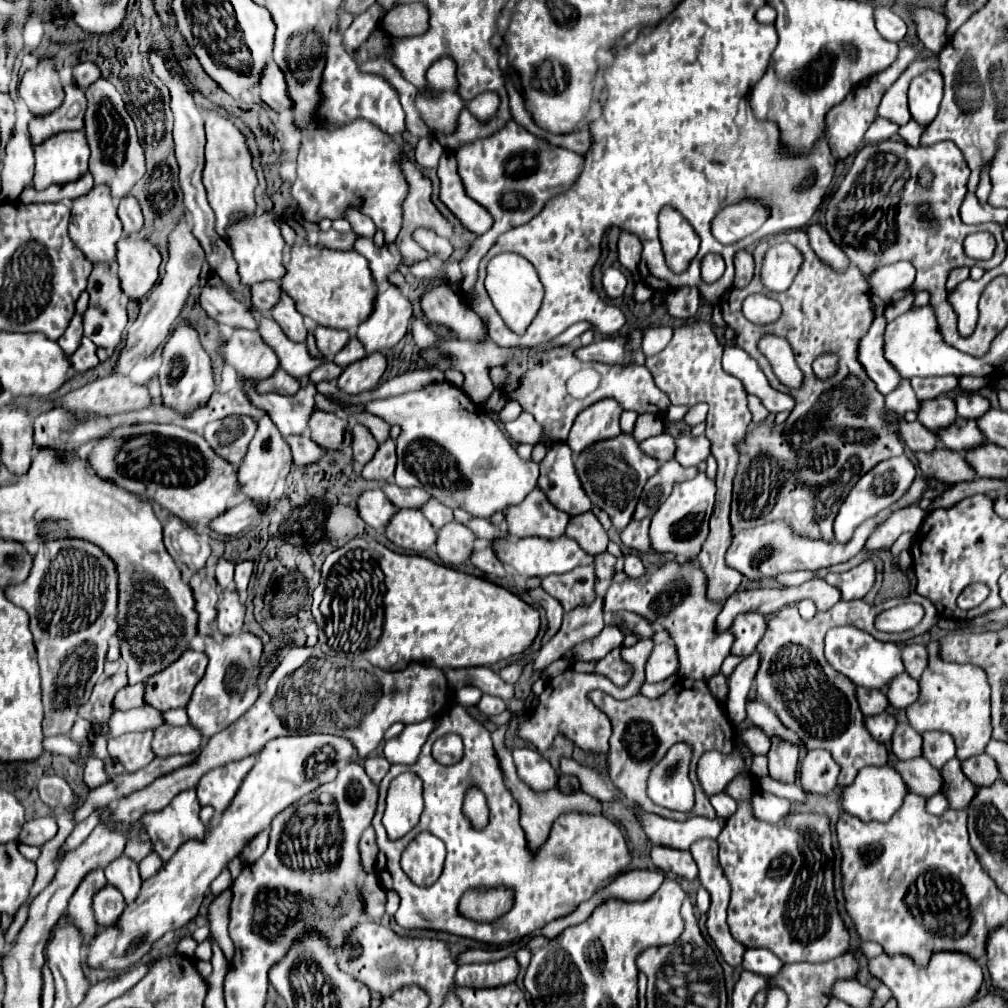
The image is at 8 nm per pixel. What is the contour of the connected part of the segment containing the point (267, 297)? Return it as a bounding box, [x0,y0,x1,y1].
[251,280,281,314]

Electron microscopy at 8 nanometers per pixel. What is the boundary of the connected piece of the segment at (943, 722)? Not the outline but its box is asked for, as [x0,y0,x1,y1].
[907,644,991,760]

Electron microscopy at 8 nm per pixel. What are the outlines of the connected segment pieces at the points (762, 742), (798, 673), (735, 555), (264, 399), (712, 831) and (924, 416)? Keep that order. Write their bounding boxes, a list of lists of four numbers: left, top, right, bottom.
[[743,726,771,754],[755,592,939,786],[725,512,889,580],[245,384,315,436],[637,810,723,848],[917,396,957,432]]

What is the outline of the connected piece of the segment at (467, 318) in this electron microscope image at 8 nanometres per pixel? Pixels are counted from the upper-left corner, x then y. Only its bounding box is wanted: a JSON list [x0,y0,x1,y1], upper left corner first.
[421,286,486,340]

